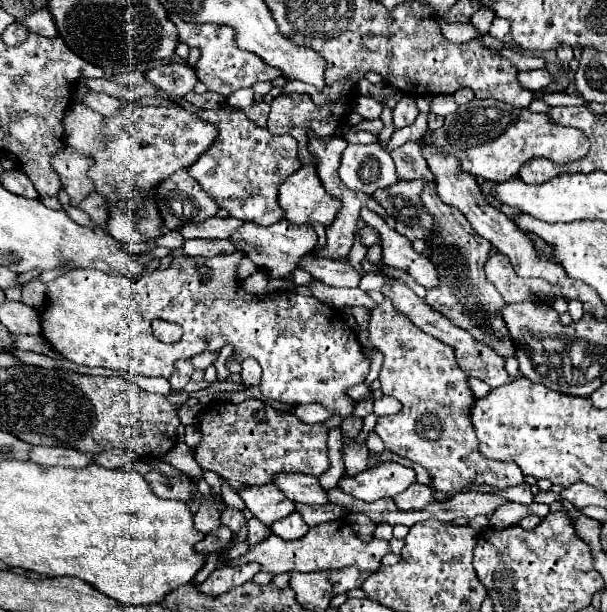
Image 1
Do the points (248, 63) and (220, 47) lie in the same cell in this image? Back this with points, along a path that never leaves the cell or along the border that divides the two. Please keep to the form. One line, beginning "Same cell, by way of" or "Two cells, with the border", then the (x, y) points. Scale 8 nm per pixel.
Same cell, by way of (238, 54)

